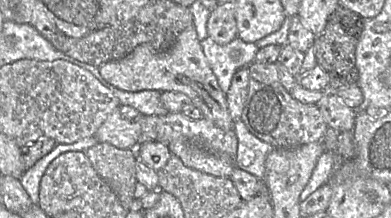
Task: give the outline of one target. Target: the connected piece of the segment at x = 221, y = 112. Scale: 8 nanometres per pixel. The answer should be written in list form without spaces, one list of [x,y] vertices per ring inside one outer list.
[[[193,24],[179,34],[169,49],[156,52],[149,45],[138,45],[127,56],[101,65],[99,72],[107,82],[124,91],[157,90],[183,93],[191,99],[203,117],[215,126],[225,131],[234,128],[226,94],[220,89],[207,62]]]

